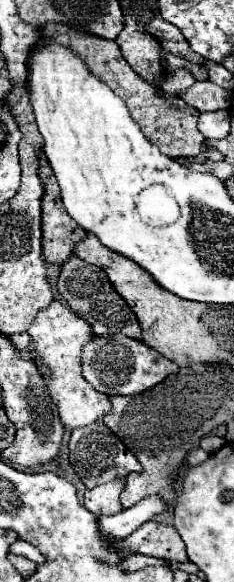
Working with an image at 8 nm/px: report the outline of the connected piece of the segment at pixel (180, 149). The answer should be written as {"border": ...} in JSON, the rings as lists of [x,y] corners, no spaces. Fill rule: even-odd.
{"border":[[[44,25],[42,33],[48,39],[52,39],[64,47],[70,47],[80,59],[84,59],[90,73],[94,77],[98,77],[100,81],[104,81],[126,103],[130,117],[140,125],[144,137],[148,137],[148,141],[152,145],[156,145],[164,155],[168,155],[172,159],[198,155],[200,145],[204,141],[202,133],[196,127],[200,111],[186,105],[180,97],[166,95],[162,89],[158,89],[158,85],[144,81],[136,71],[132,71],[128,61],[124,61],[116,41],[106,41],[106,39],[100,39],[94,35],[78,33],[66,25]]]}

